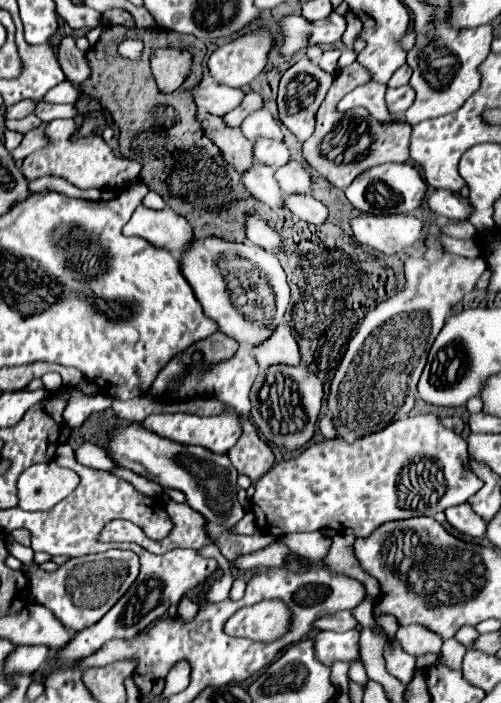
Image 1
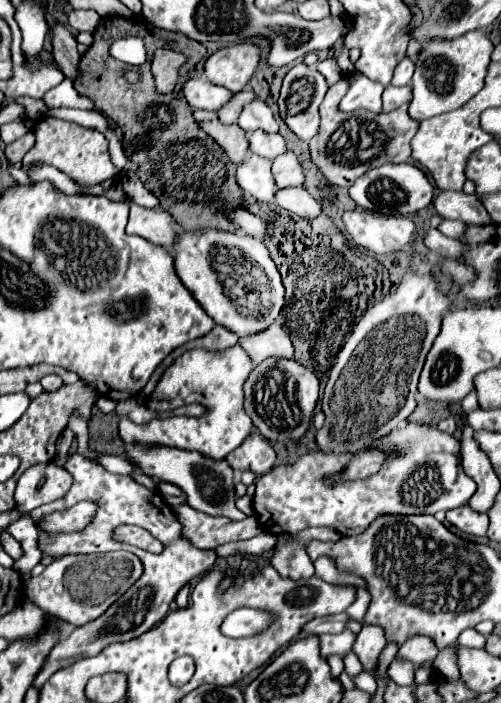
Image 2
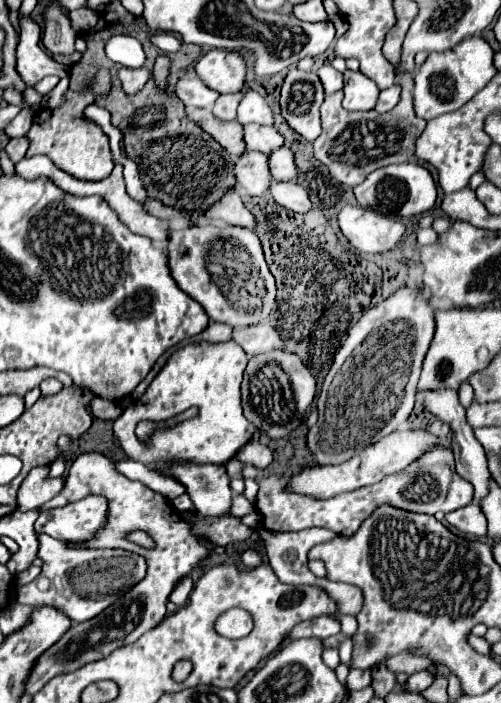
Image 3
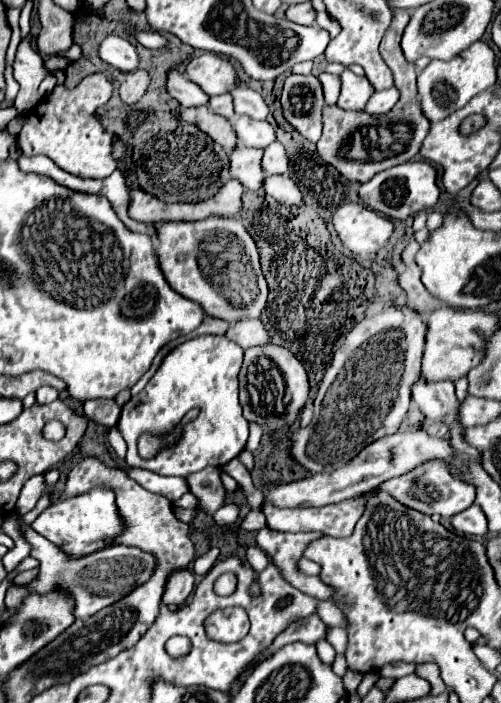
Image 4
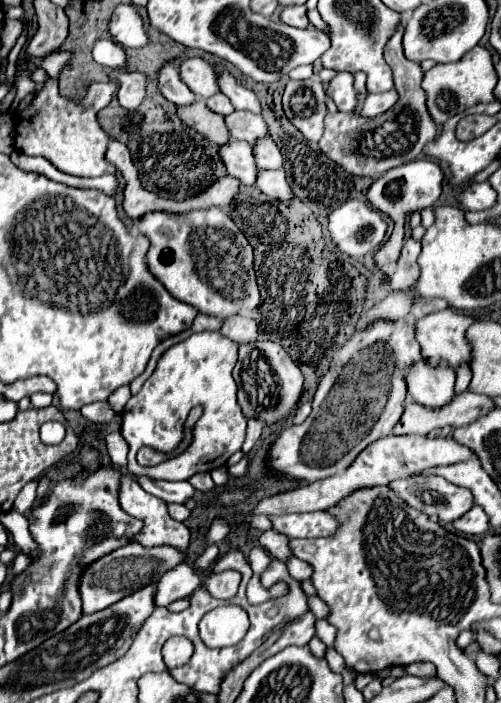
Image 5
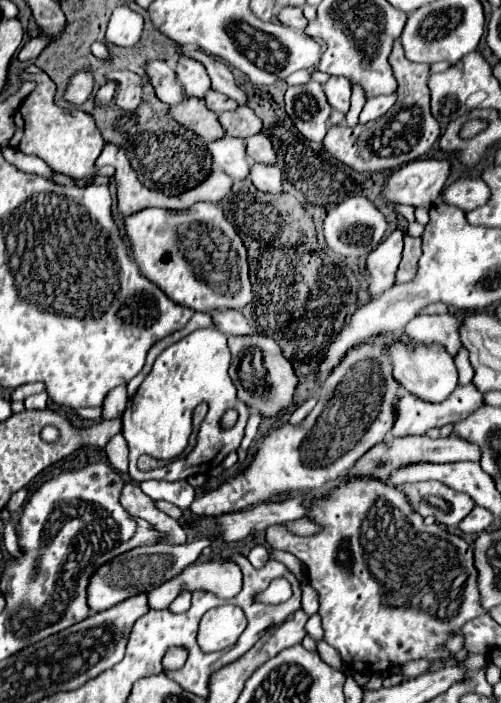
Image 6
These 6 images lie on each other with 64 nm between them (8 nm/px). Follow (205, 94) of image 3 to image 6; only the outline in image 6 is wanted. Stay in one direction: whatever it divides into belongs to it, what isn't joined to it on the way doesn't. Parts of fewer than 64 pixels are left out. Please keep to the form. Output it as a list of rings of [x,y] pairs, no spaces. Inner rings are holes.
[[[162,60],[148,62],[146,72],[148,72],[148,78],[150,78],[154,90],[156,90],[156,96],[162,102],[172,106],[172,104],[180,104],[180,102],[184,102],[188,98],[184,88],[176,80],[174,68],[168,62],[162,62]]]

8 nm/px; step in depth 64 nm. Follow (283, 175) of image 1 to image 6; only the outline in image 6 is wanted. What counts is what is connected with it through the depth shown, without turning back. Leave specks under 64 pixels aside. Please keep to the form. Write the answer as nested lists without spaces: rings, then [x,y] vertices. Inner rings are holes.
[[[256,134],[246,140],[246,152],[252,162],[258,164],[276,164],[276,152],[268,136]]]

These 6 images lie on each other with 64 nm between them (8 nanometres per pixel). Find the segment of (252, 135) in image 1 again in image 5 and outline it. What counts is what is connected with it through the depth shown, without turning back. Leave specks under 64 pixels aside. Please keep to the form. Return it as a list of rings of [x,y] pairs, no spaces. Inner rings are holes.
[[[218,64],[218,82],[220,82],[220,90],[230,98],[236,110],[250,110],[254,114],[260,114],[262,106],[260,106],[258,96],[252,90],[236,84],[234,76],[226,70],[224,64]]]

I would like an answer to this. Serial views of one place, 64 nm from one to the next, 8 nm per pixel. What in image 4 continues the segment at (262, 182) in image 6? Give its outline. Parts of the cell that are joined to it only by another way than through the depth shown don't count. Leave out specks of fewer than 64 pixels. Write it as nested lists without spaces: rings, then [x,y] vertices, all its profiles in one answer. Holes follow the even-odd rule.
[[[270,176],[264,182],[264,190],[272,198],[276,198],[280,204],[286,204],[286,206],[302,206],[304,204],[300,188],[288,176]]]

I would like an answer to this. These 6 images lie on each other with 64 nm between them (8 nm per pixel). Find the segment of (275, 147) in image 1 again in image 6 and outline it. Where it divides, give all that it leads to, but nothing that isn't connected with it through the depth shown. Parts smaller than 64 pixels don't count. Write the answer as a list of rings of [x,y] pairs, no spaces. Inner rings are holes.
[[[236,108],[232,112],[220,114],[220,124],[226,130],[226,136],[248,138],[262,130],[262,120],[254,114],[252,108]]]

